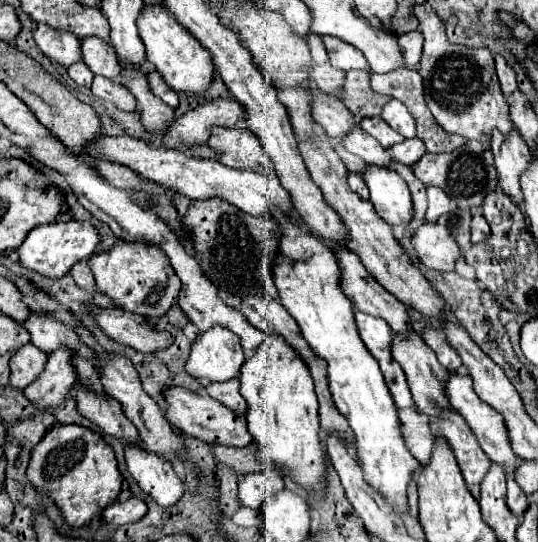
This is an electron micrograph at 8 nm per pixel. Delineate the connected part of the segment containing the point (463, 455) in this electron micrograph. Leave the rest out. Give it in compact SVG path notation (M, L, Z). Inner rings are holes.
M446 412L438 418L432 418L430 428L432 428L434 438L442 436L450 442L450 446L456 454L458 466L464 474L466 484L468 484L468 490L478 500L480 498L480 484L482 484L480 480L484 480L484 476L490 470L490 458L480 448L476 436L468 428L466 420L460 414Z

